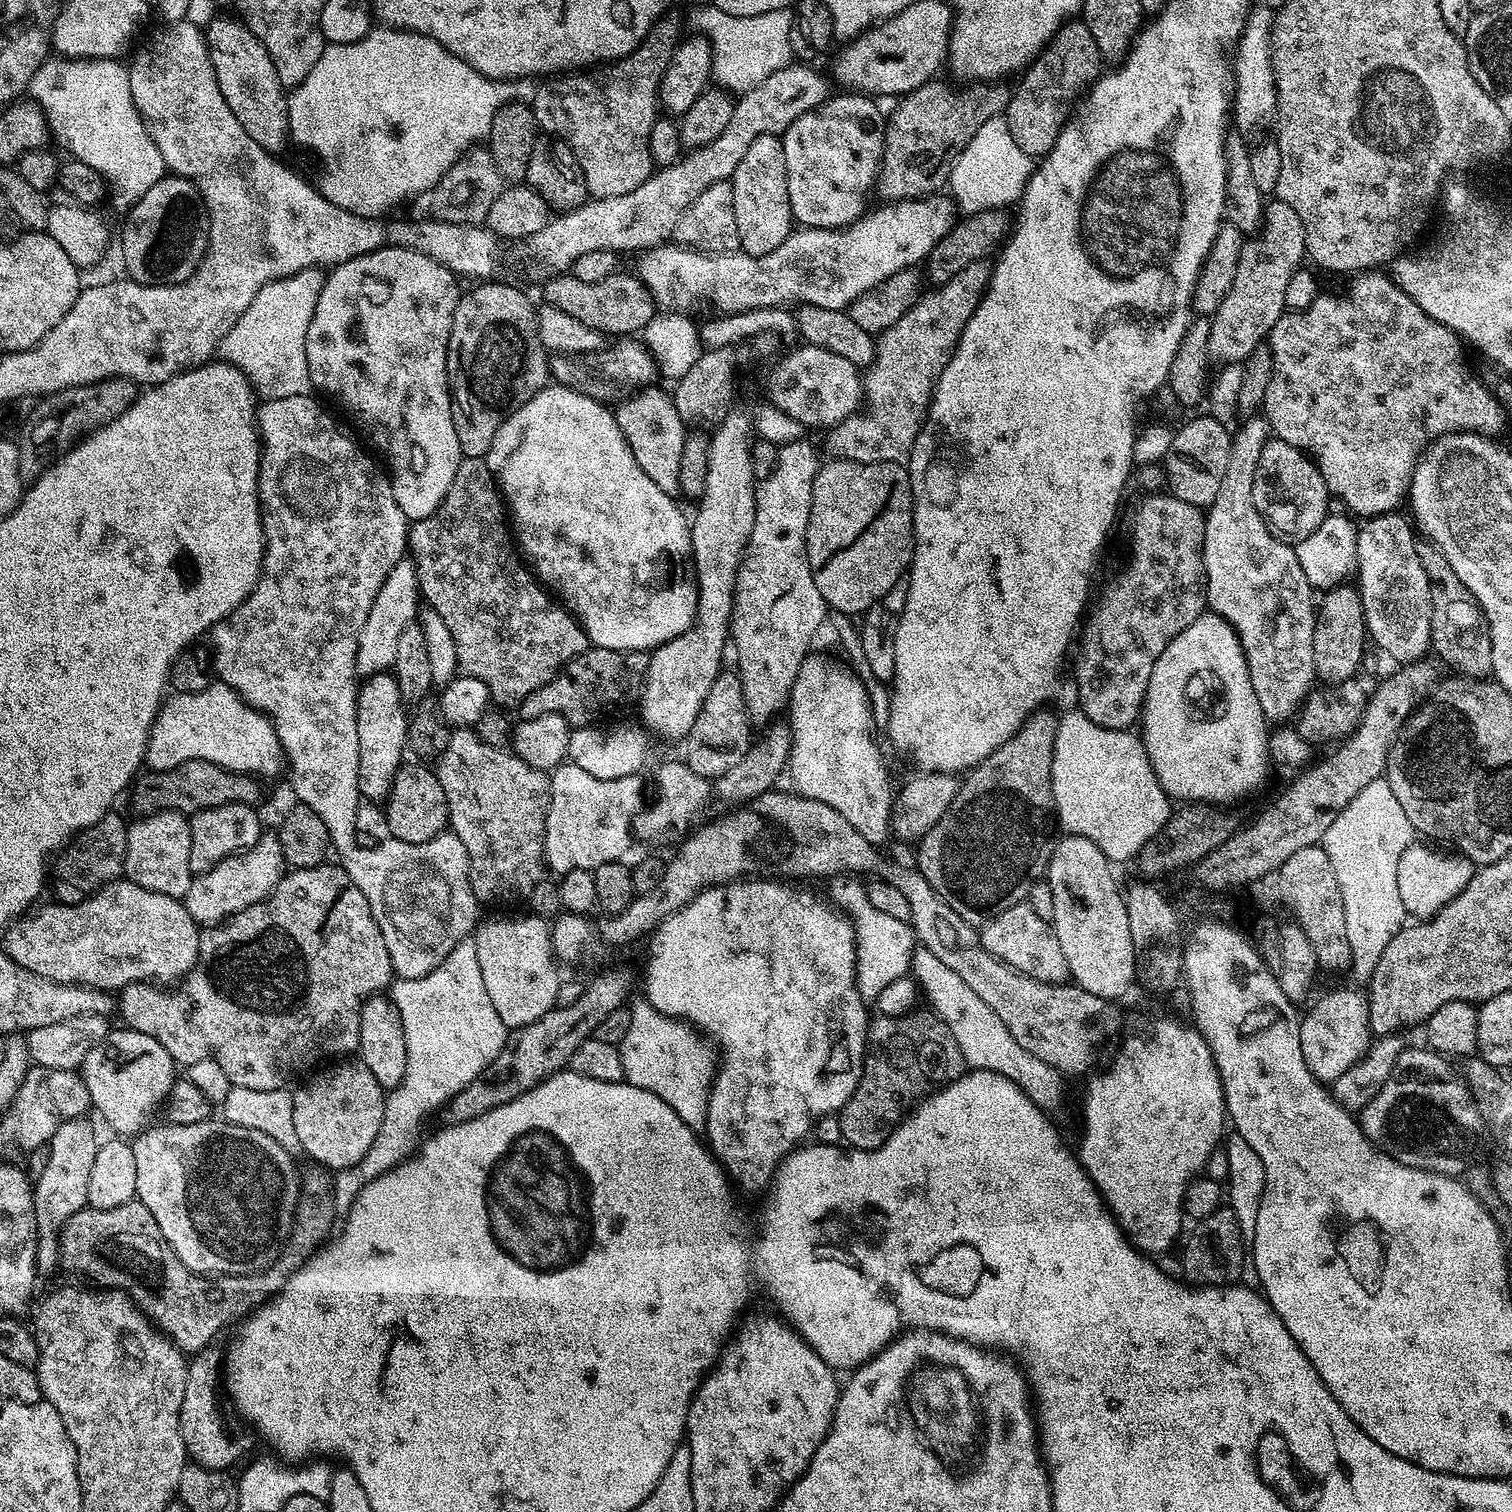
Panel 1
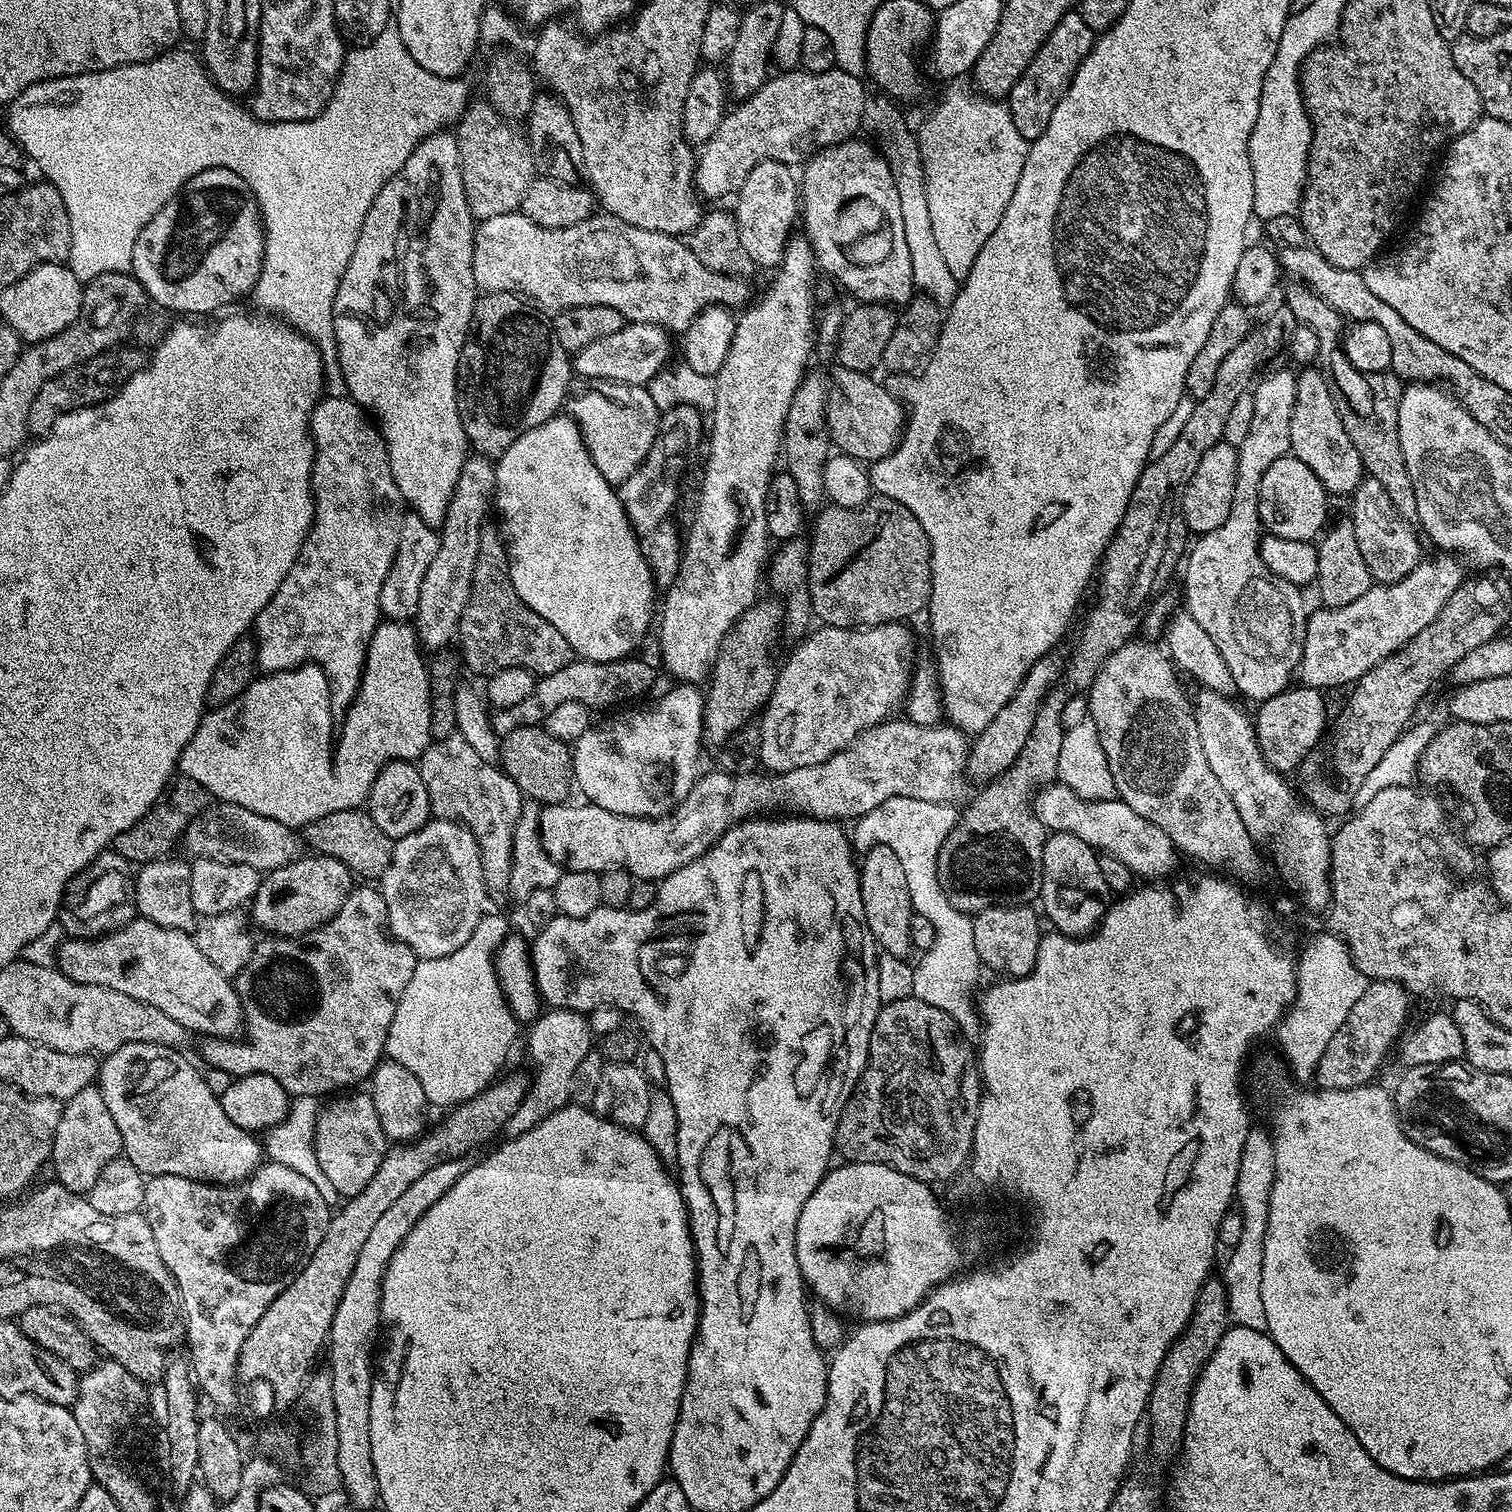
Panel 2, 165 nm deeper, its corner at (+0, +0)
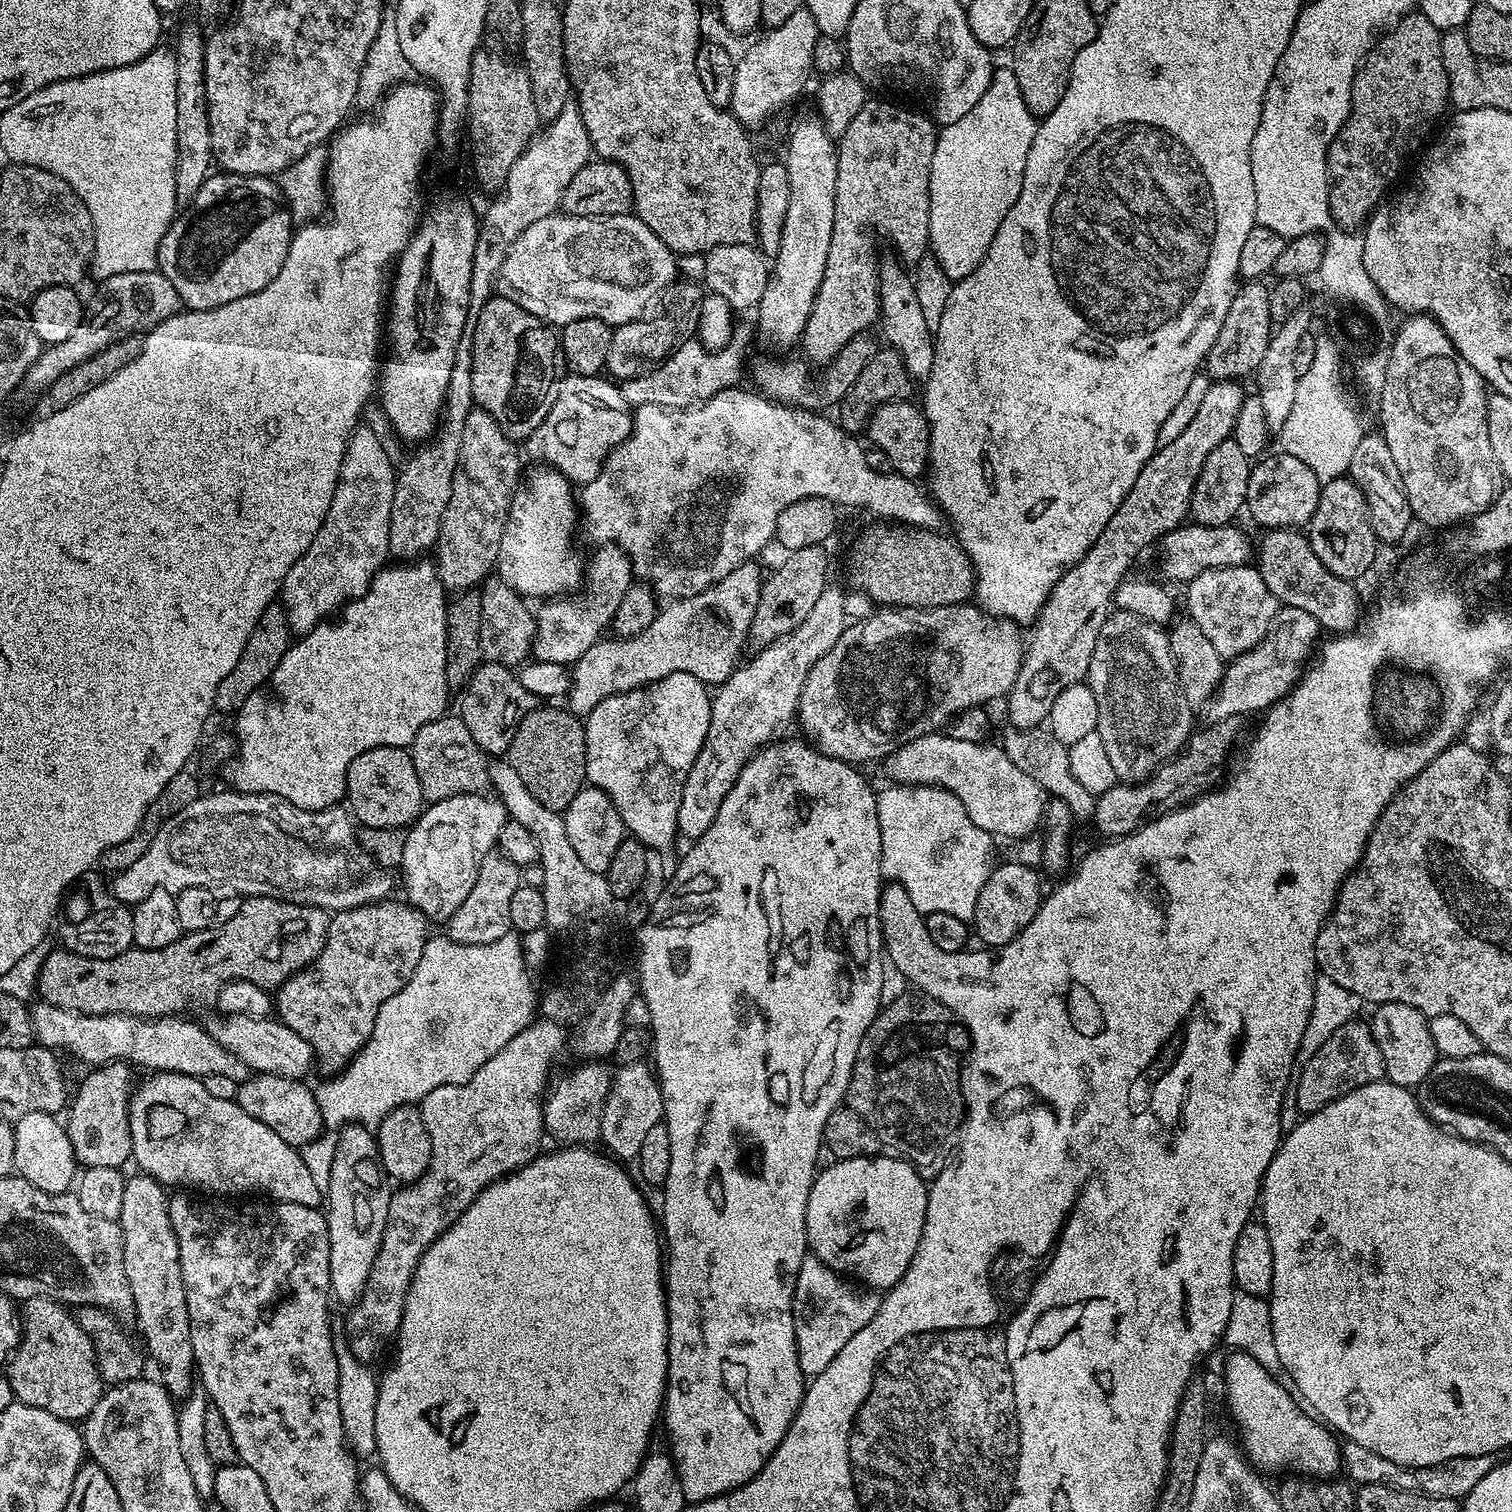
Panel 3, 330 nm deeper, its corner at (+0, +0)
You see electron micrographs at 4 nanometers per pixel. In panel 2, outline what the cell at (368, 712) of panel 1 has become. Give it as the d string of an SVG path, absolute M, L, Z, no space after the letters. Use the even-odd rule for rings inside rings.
M385 619L383 622L376 625L376 629L374 630L374 634L372 635L372 639L368 641L368 657L364 659L364 679L360 681L360 689L357 690L354 699L351 701L352 704L348 708L348 717L344 720L344 729L340 732L340 741L336 744L336 753L332 756L332 704L328 701L328 696L330 697L330 685L328 679L326 678L326 674L319 668L316 664L304 664L300 668L291 668L290 670L286 670L285 672L269 672L267 674L260 674L253 679L252 683L249 684L248 688L241 696L229 702L229 704L224 704L220 708L212 708L211 710L205 711L204 715L200 718L200 725L198 726L198 730L194 730L194 738L190 738L190 742L186 742L186 746L182 750L182 754L180 755L180 762L178 765L179 771L183 773L185 776L189 776L190 778L194 778L194 782L198 782L199 784L206 789L209 797L215 798L217 801L226 803L226 804L237 804L238 806L246 806L246 810L254 810L254 814L262 814L262 818L274 818L274 822L282 822L286 827L291 828L293 830L303 829L304 825L309 824L310 822L314 822L315 820L321 820L322 818L326 818L330 814L334 814L338 810L350 810L351 808L359 809L361 805L367 801L368 795L370 794L370 790L372 789L372 783L374 782L374 778L379 774L380 771L383 770L385 764L390 760L401 760L401 759L411 759L412 752L413 754L419 754L424 751L425 748L428 747L429 744L432 743L434 737L431 732L431 702L432 702L432 694L431 694L431 682L429 680L429 665L426 663L426 656L420 647L420 639L416 637L416 629L413 627L411 623L401 622L399 620L390 620ZM332 776L336 779L336 796L332 793Z

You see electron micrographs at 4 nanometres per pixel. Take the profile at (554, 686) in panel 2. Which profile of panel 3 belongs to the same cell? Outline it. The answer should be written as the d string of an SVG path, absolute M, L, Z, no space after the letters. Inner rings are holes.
M481 663L460 697L458 714L466 722L466 730L470 730L474 742L485 752L496 752L492 754L507 753L523 716L538 707L537 696L522 686L519 675L507 664Z

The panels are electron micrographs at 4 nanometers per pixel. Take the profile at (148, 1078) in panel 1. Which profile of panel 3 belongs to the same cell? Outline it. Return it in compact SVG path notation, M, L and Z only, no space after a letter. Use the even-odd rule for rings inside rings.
M153 1071L151 1074L145 1075L148 1076L145 1078L144 1081L137 1083L135 1085L134 1091L128 1101L128 1121L130 1122L130 1134L132 1135L132 1154L131 1159L134 1161L136 1160L136 1164L141 1173L146 1176L153 1176L156 1181L158 1181L160 1184L163 1184L165 1186L171 1186L171 1184L181 1184L181 1189L184 1190L192 1190L188 1188L201 1188L201 1193L204 1194L212 1194L208 1192L268 1192L269 1196L274 1198L273 1201L279 1202L279 1203L285 1203L285 1204L296 1204L296 1205L310 1205L311 1208L317 1208L321 1207L324 1202L324 1193L322 1193L320 1190L318 1190L318 1186L316 1186L316 1183L314 1183L314 1178L311 1177L310 1170L307 1169L305 1160L303 1155L293 1146L285 1142L284 1139L278 1137L278 1134L274 1132L274 1130L270 1130L268 1126L266 1126L265 1123L258 1122L256 1118L250 1118L250 1114L246 1114L246 1110L242 1110L239 1108L239 1106L236 1104L235 1099L229 1098L229 1097L216 1097L214 1092L212 1092L210 1089L204 1085L203 1079L194 1077L194 1076L187 1076L185 1073L178 1073L178 1072L167 1072L167 1071Z

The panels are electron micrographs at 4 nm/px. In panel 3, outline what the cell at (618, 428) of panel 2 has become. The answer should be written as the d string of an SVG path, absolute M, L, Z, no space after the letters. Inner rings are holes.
M568 374L561 379L546 418L528 436L526 447L532 456L545 456L545 461L555 465L573 485L583 486L600 473L608 453L632 431L633 415L633 409L611 379Z

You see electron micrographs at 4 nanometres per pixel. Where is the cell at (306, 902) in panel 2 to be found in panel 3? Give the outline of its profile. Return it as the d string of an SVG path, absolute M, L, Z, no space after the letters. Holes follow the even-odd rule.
M249 896L234 915L214 927L181 934L160 949L132 946L120 955L86 954L90 956L79 956L76 950L52 950L41 968L38 992L46 1003L92 1015L128 1013L155 1018L184 1014L203 1000L215 1001L217 993L233 980L256 983L265 990L279 989L324 949L329 923L329 913L312 904Z

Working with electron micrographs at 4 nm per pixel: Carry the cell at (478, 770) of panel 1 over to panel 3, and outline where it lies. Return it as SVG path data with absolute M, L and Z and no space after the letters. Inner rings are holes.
M445 714L426 722L410 745L418 786L422 786L425 801L435 802L462 794L480 794L489 787L489 761L486 752L474 742L466 722L459 714Z

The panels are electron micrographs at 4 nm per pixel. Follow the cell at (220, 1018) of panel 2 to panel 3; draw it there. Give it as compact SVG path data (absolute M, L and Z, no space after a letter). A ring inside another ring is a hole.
M234 1012L218 1015L220 1016L212 1016L206 1021L209 1035L214 1042L236 1054L253 1073L265 1072L291 1080L304 1080L307 1072L314 1068L314 1053L310 1042L294 1034L294 1030L280 1023L279 1019Z

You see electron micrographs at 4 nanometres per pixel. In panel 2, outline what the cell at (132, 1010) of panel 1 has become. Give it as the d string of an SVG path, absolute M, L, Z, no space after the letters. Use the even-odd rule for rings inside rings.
M372 886L353 887L333 920L316 929L303 942L286 936L282 941L264 944L255 960L246 962L234 976L244 1011L246 1036L248 1032L252 1040L243 1044L240 1038L205 1039L204 1064L226 1070L233 1078L255 1072L270 1074L270 1078L278 1078L292 1098L324 1098L355 1089L371 1077L385 1055L384 1043L388 1041L390 1022L394 1022L394 1010L402 998L402 990L406 990L406 982L410 982L414 974L417 959L410 946L390 935L384 895Z

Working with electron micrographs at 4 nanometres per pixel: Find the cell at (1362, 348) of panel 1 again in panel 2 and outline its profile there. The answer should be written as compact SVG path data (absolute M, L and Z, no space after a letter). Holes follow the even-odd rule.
M1312 370L1301 371L1296 377L1294 414L1290 417L1291 455L1306 462L1306 466L1314 470L1314 474L1330 494L1351 494L1355 492L1361 480L1365 479L1364 463L1354 450L1354 442L1350 442L1350 434L1346 434L1329 381L1319 371L1308 371Z

